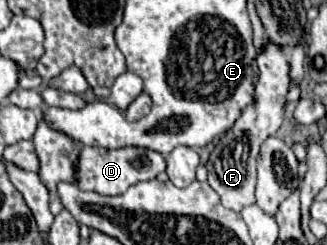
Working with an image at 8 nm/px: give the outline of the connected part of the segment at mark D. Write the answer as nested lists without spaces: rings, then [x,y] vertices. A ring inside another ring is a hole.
[[[83,146],[75,162],[75,182],[81,190],[91,190],[103,196],[119,196],[137,182],[157,178],[157,174],[161,174],[163,170],[165,170],[165,158],[155,150],[147,150],[139,146],[125,146],[115,150]]]

